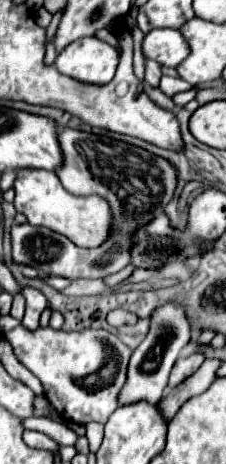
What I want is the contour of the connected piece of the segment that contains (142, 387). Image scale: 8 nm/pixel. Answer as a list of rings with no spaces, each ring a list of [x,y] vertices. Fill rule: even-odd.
[[[164,305],[152,317],[154,317],[154,321],[150,325],[146,339],[130,357],[128,377],[126,377],[126,385],[118,393],[118,405],[132,405],[138,401],[146,401],[150,405],[158,403],[168,385],[168,375],[170,375],[172,365],[176,363],[180,351],[190,343],[190,327],[178,305]]]

